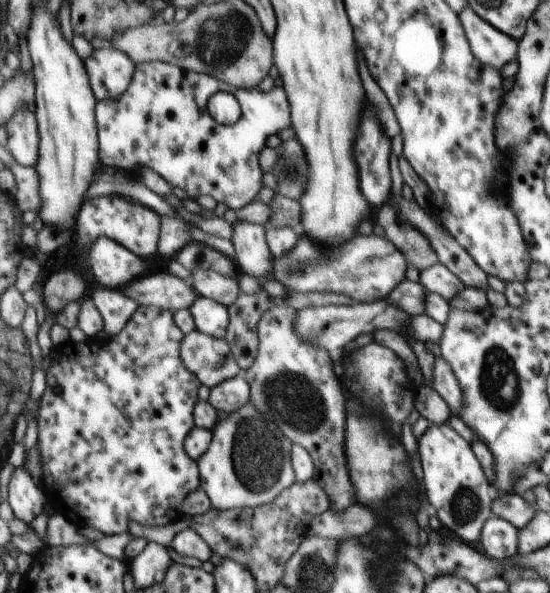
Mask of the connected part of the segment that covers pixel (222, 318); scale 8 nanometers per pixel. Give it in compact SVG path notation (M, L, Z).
M198 296L190 311L197 330L209 337L226 339L229 323L228 307L218 301Z

